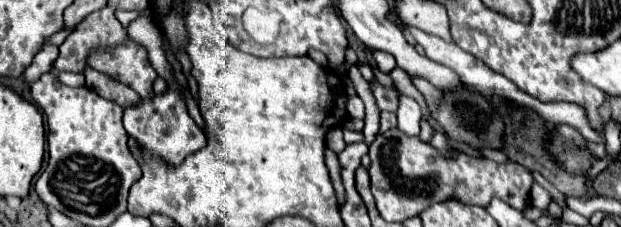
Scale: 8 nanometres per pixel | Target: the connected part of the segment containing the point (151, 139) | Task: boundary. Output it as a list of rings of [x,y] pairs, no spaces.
[[[168,88],[164,94],[154,94],[154,98],[142,98],[136,106],[124,108],[124,128],[128,136],[146,146],[148,152],[156,154],[164,162],[178,166],[186,156],[198,152],[206,146],[206,134],[196,126],[196,122],[186,112],[186,102],[178,90]]]

